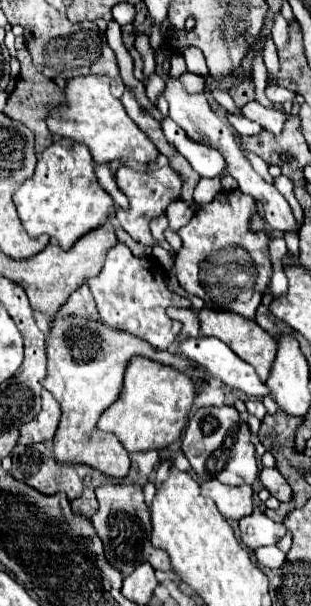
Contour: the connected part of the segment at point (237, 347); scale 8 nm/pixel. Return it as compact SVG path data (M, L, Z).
M201 308L197 316L199 316L199 322L201 322L201 332L205 336L213 336L213 338L219 338L221 342L225 342L239 358L243 358L245 362L249 362L257 370L261 382L267 380L271 364L273 364L275 354L277 354L277 340L273 336L269 336L255 322L249 322L247 318L241 318L239 314L233 314L233 312L227 312L227 310Z

